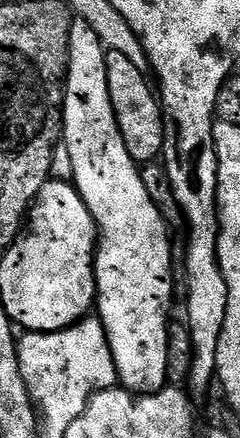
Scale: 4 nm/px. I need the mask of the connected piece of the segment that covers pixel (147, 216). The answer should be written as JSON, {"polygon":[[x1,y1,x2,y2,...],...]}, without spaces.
{"polygon":[[73,21,68,45,68,81,64,88,63,149,68,149,68,162,72,165,71,181,86,200,86,208,96,221,99,242,96,247,96,304,98,317,114,356,119,385,134,395,155,394,165,389,166,340,168,339,168,309,172,306,172,242,168,223,154,208,146,184,142,184,140,166,126,152,118,120,106,84,106,51,90,24]]}

